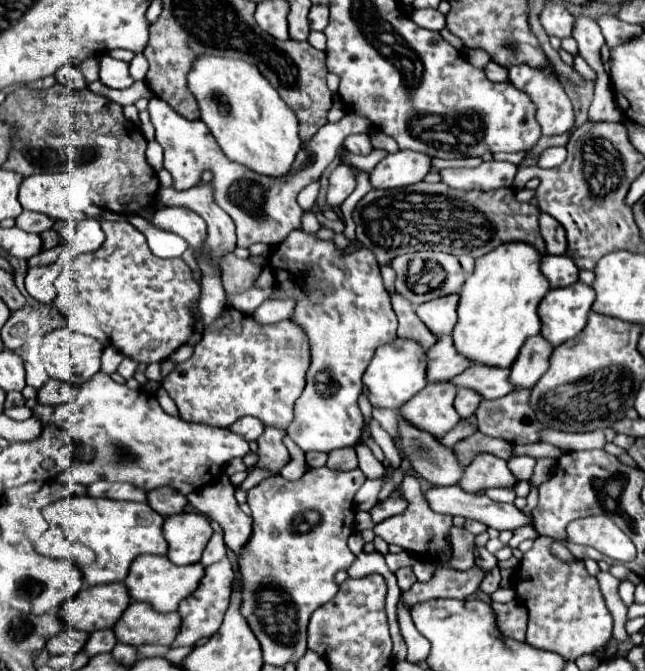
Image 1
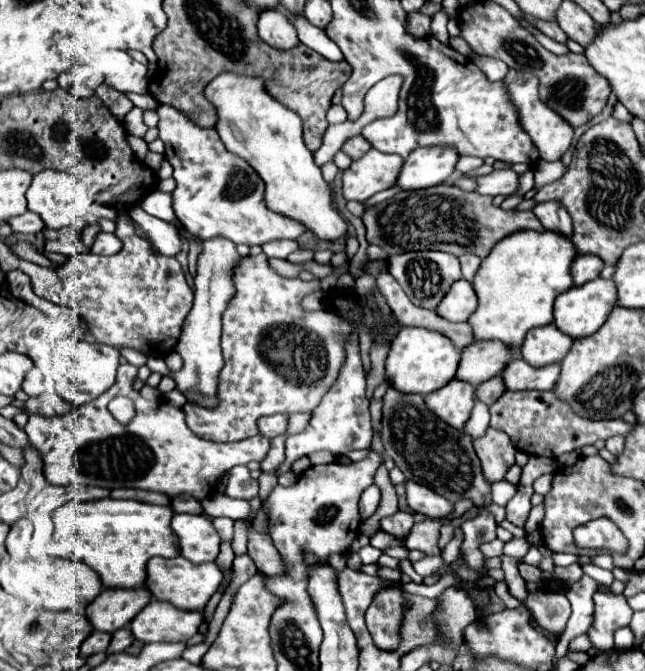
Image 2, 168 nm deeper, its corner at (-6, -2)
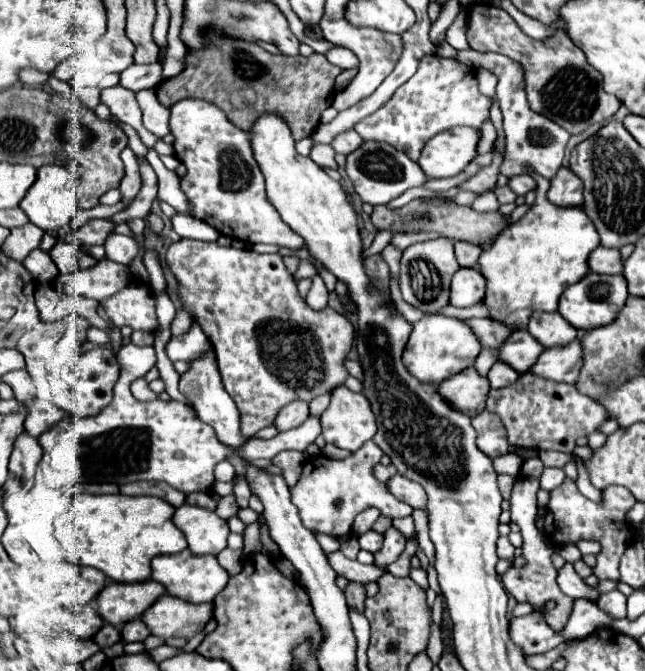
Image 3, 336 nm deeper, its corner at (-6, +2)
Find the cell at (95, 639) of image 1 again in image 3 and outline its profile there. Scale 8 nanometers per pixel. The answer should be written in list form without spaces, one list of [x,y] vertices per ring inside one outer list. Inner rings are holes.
[[[130,620],[120,630],[122,642],[142,642],[146,636],[150,636],[150,630],[142,620]]]

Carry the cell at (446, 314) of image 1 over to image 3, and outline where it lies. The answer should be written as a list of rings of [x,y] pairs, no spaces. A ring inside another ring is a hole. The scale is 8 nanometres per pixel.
[[[460,268],[452,278],[450,304],[456,308],[468,308],[484,300],[484,278],[476,268]]]

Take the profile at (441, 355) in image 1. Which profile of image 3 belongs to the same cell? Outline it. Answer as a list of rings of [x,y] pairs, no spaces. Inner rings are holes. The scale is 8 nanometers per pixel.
[[[512,332],[510,338],[498,348],[498,360],[512,366],[516,372],[526,372],[530,364],[542,354],[542,348],[534,344],[534,338],[528,332]]]

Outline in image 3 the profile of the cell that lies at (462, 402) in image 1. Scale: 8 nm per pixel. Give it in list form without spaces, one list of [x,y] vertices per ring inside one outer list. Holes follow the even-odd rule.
[[[496,362],[490,372],[488,372],[488,380],[490,380],[490,388],[504,388],[504,386],[510,386],[514,384],[514,380],[518,378],[520,374],[514,372],[514,368],[510,368],[508,364],[500,364]]]

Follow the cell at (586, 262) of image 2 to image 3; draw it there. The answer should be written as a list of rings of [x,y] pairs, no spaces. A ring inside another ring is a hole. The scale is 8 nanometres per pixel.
[[[598,246],[588,258],[588,266],[596,274],[622,274],[620,252],[612,250],[612,248]]]

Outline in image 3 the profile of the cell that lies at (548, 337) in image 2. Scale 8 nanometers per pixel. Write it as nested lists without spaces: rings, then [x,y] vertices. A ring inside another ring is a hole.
[[[534,312],[528,324],[528,332],[544,346],[544,348],[556,348],[556,346],[568,346],[576,340],[578,330],[566,322],[558,312]]]

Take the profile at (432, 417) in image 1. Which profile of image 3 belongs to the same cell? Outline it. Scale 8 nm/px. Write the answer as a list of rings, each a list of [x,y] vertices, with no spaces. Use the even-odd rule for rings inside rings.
[[[466,368],[452,378],[438,384],[438,394],[456,410],[462,414],[474,418],[478,416],[486,406],[486,392],[490,390],[490,384],[486,378],[482,378],[474,368]]]

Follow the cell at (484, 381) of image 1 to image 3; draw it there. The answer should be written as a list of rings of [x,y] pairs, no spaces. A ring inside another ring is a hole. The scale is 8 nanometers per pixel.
[[[574,340],[574,344],[558,348],[558,352],[542,352],[528,372],[546,380],[574,384],[580,368],[582,368],[582,346],[580,340]]]

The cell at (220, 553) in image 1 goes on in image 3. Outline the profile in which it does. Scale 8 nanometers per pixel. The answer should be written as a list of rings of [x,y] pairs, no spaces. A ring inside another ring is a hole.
[[[234,494],[224,496],[224,498],[218,502],[218,506],[216,506],[214,512],[218,512],[218,516],[220,516],[222,520],[228,520],[228,518],[236,516],[236,514],[238,514],[238,506],[236,506],[236,500],[234,500]]]

